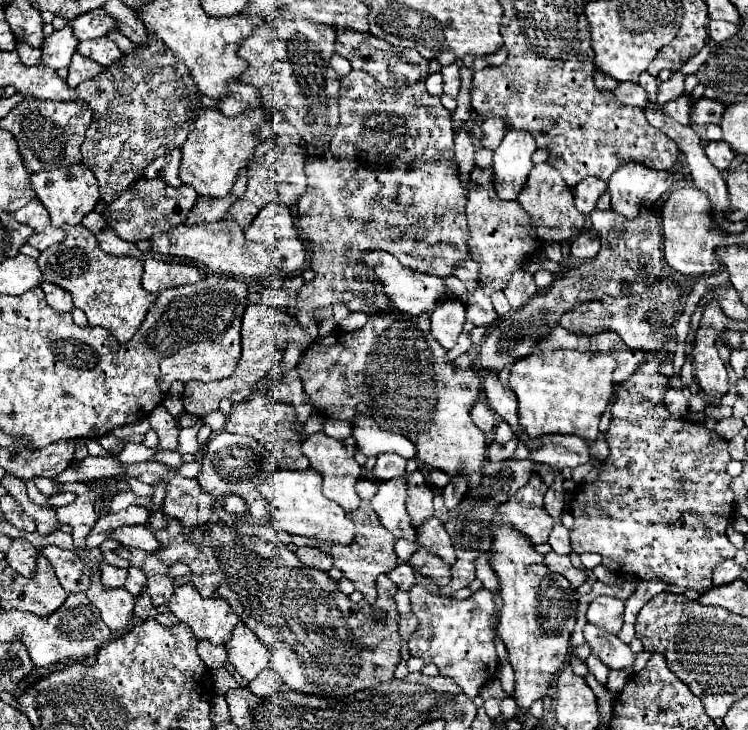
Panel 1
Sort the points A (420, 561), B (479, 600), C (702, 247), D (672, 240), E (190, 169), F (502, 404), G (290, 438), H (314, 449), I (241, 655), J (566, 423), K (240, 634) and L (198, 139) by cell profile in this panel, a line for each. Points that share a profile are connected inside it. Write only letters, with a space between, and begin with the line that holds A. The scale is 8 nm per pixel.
A
B
C D
E L
F
G
H
I K
J

